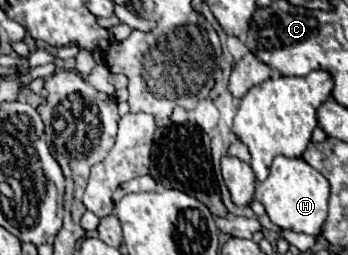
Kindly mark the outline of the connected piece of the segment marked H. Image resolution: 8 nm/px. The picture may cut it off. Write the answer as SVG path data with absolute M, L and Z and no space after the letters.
M278 155L272 161L270 175L266 177L266 181L258 183L256 189L256 199L264 205L274 225L308 235L320 235L320 227L328 215L328 195L330 185L320 171L310 167L304 159L284 155Z

